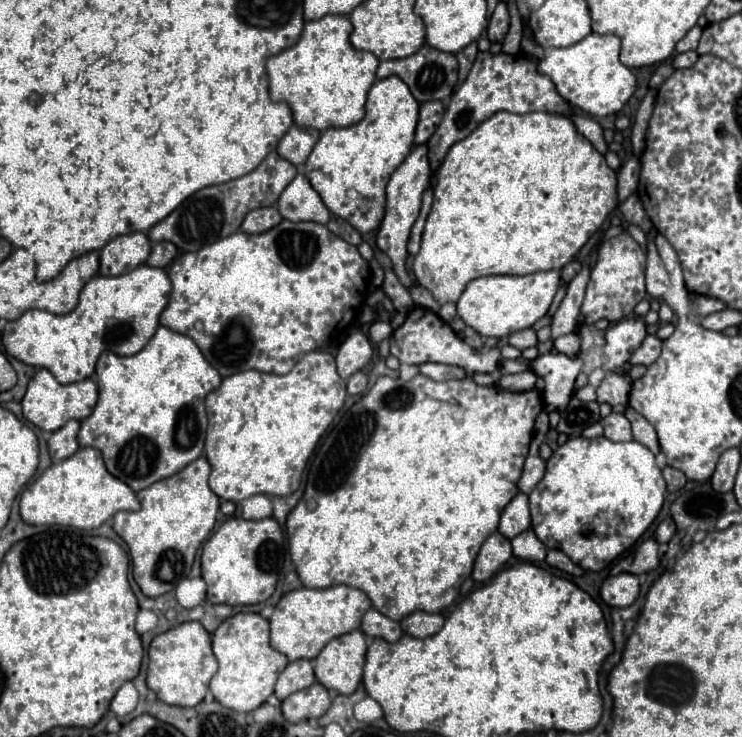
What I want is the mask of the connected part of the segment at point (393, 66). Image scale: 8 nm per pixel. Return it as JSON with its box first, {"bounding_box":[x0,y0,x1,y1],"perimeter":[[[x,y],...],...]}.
{"bounding_box":[377,45,457,103],"perimeter":[[[423,45],[415,55],[411,57],[405,57],[405,59],[393,59],[393,61],[381,61],[379,69],[377,69],[377,79],[385,79],[389,75],[397,75],[401,77],[413,97],[419,101],[419,103],[425,103],[425,101],[445,101],[449,99],[455,83],[457,83],[457,59],[453,53],[443,53],[443,51],[437,51],[429,45]]]}

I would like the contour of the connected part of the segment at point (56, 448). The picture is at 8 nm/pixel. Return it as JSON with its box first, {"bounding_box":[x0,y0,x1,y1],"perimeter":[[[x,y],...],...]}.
{"bounding_box":[49,421,79,461],"perimeter":[[[67,421],[61,429],[57,429],[53,433],[53,437],[49,439],[49,453],[53,457],[53,461],[61,461],[71,457],[77,449],[77,433],[79,433],[79,421]]]}

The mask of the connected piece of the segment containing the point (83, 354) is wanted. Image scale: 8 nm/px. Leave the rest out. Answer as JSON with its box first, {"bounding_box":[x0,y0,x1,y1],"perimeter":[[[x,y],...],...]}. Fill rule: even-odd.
{"bounding_box":[3,265,171,383],"perimeter":[[[139,265],[117,277],[95,275],[83,287],[73,313],[53,315],[41,309],[25,311],[19,319],[7,323],[3,345],[7,353],[19,361],[49,369],[59,383],[83,381],[95,373],[95,363],[103,351],[135,355],[147,345],[159,327],[159,317],[169,303],[169,293],[171,281],[167,271],[151,265]]]}

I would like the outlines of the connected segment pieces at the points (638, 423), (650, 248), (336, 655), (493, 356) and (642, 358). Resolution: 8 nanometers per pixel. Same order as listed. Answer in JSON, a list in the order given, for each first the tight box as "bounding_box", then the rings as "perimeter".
[{"bounding_box":[625,407,667,469],"perimeter":[[[631,407],[627,409],[625,417],[631,421],[631,427],[633,427],[633,439],[639,441],[641,445],[649,447],[655,455],[659,455],[659,467],[663,469],[667,463],[665,463],[665,457],[663,457],[663,453],[661,453],[661,449],[659,449],[659,441],[657,441],[655,427],[653,427],[643,415],[639,415],[637,411],[633,411]]]},{"bounding_box":[645,229,669,297],"perimeter":[[[655,229],[647,233],[647,273],[645,275],[647,275],[647,293],[651,297],[661,297],[663,291],[669,287],[669,275],[657,253],[655,235],[657,235]]]},{"bounding_box":[315,629,367,695],"perimeter":[[[355,629],[329,641],[315,659],[315,677],[329,691],[349,695],[357,689],[365,665],[367,639]]]},{"bounding_box":[389,307,501,373],"perimeter":[[[423,307],[413,309],[407,315],[405,323],[393,331],[389,341],[391,341],[391,355],[395,355],[401,363],[409,363],[409,365],[421,365],[421,363],[433,361],[433,363],[457,365],[469,373],[493,373],[501,365],[499,347],[493,347],[493,349],[483,347],[483,351],[469,347],[443,319],[439,319],[439,315],[435,315],[433,311],[423,309]]]},{"bounding_box":[629,335,663,367],"perimeter":[[[647,335],[645,341],[641,343],[641,347],[629,359],[629,363],[631,365],[645,365],[647,367],[647,365],[651,365],[659,357],[661,347],[663,347],[663,341],[657,335]]]}]

